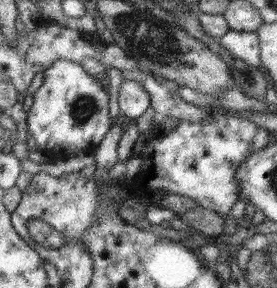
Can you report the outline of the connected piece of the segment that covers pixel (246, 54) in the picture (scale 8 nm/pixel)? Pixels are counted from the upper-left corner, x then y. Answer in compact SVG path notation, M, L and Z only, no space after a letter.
M229 31L220 38L221 46L249 65L261 67L260 42L256 31Z

